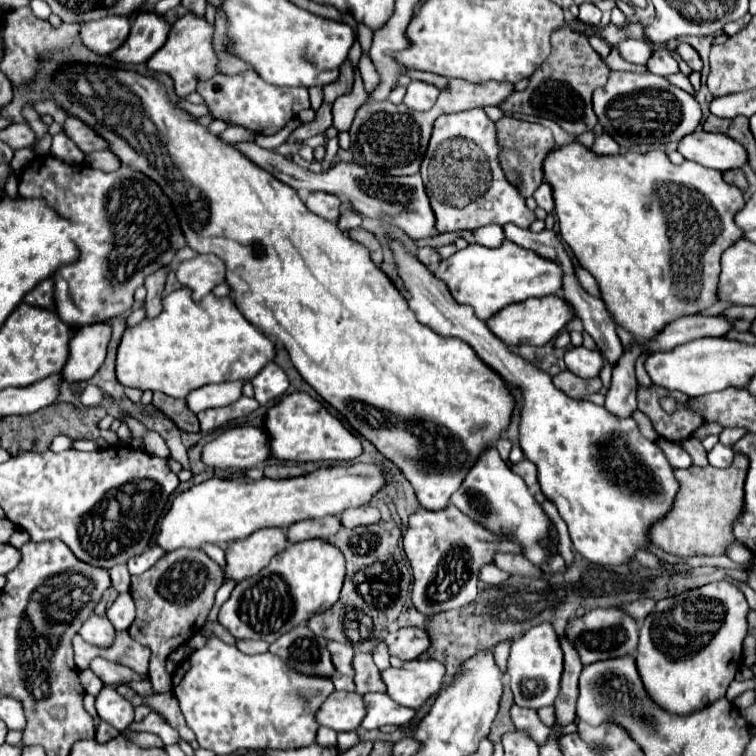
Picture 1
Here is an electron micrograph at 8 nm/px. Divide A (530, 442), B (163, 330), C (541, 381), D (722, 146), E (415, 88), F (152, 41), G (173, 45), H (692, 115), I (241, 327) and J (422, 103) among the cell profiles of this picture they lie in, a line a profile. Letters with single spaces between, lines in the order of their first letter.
A C
B I
D
E J
F
G
H

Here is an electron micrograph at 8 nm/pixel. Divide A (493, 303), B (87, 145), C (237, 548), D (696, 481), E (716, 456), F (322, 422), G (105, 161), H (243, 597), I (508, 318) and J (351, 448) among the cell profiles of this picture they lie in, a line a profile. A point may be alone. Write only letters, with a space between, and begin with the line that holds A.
A
B
C
D
E
F J
G
H
I

